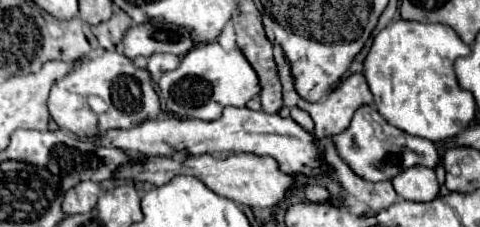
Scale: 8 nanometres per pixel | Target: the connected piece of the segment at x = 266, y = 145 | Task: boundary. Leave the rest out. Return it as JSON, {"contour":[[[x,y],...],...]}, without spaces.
{"contour":[[[226,107],[222,117],[216,121],[182,121],[178,117],[144,121],[130,129],[114,129],[102,137],[88,137],[86,141],[112,149],[152,155],[168,155],[176,149],[188,149],[188,153],[260,153],[276,157],[276,161],[280,161],[280,169],[288,169],[288,173],[304,173],[304,165],[308,165],[312,173],[320,167],[320,147],[316,145],[314,137],[304,131],[294,119],[250,111],[246,107]]]}

